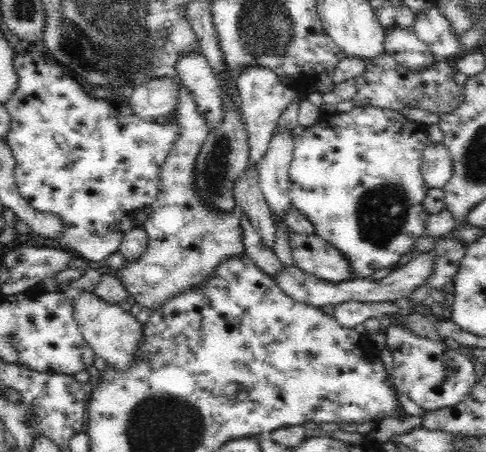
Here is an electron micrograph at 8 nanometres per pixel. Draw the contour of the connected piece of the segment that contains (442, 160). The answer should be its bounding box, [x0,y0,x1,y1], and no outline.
[420,144,452,189]

